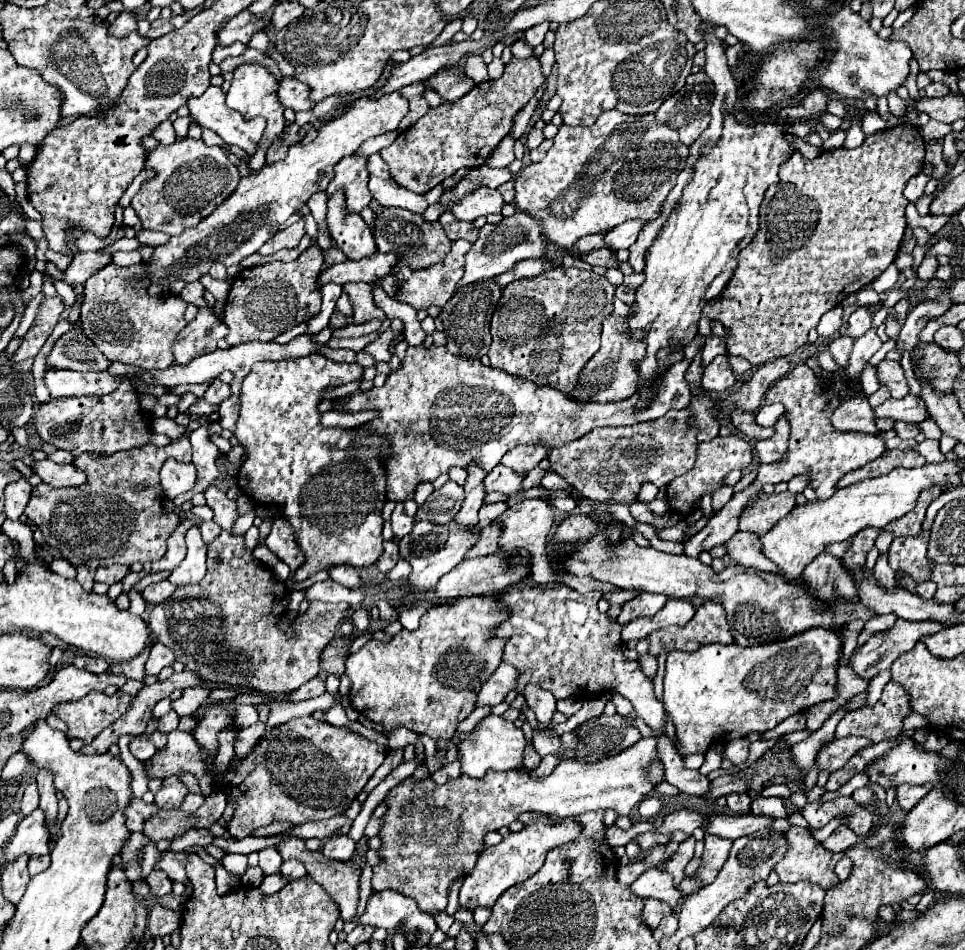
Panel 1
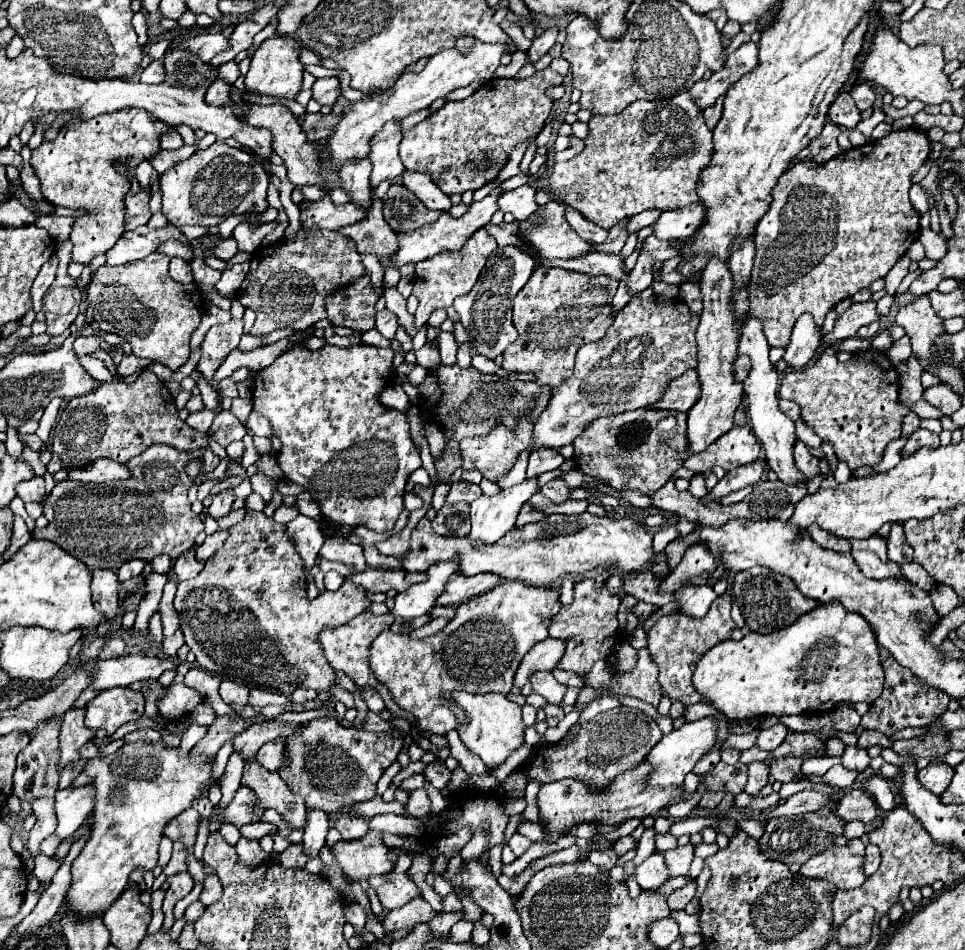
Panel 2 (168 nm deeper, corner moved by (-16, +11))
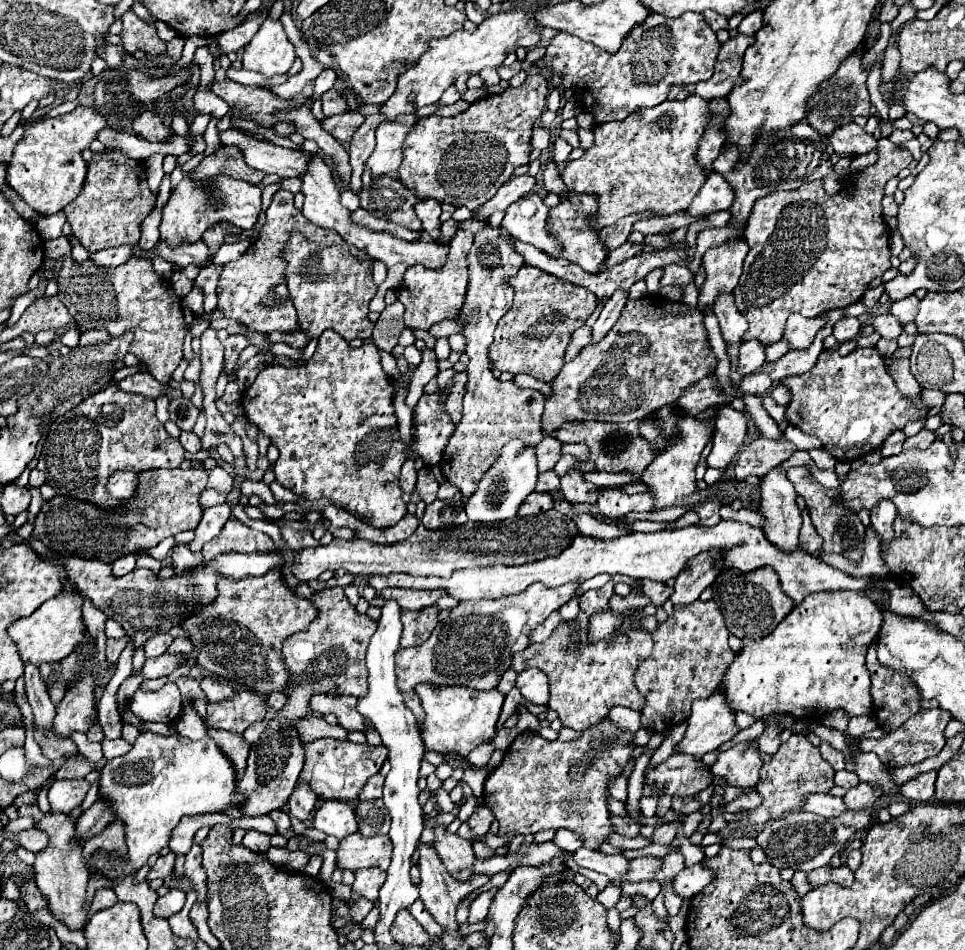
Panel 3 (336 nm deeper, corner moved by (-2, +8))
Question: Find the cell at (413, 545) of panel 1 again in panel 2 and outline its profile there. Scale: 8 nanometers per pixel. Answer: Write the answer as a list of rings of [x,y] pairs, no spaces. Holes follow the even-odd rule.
[[[444,504],[432,520],[434,532],[440,536],[468,536],[470,534],[470,504]]]

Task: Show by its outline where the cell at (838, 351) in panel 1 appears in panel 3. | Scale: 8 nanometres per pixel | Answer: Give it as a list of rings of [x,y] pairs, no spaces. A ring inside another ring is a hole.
[[[846,315],[842,321],[838,321],[834,325],[834,337],[838,343],[846,343],[846,341],[852,341],[860,335],[860,321],[856,317],[850,317]]]

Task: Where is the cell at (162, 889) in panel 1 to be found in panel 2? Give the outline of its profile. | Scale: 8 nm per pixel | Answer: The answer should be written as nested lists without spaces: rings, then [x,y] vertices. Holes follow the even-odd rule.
[[[182,872],[182,874],[176,874],[176,876],[170,876],[168,878],[170,882],[170,888],[166,890],[166,898],[164,898],[164,928],[172,928],[174,924],[174,906],[178,900],[182,900],[192,888],[194,888],[194,880],[188,872]]]

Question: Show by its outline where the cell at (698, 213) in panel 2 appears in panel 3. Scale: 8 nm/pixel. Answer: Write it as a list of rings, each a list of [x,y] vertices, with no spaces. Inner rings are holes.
[[[710,173],[706,183],[702,185],[702,189],[698,191],[698,195],[694,197],[692,205],[686,209],[686,213],[690,217],[700,217],[700,215],[708,215],[722,209],[730,209],[734,201],[734,191],[730,187],[730,183],[718,175],[718,173]]]

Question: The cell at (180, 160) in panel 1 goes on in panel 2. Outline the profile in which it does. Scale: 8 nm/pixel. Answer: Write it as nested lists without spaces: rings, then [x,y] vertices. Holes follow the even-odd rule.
[[[216,140],[208,150],[194,152],[188,160],[176,164],[168,172],[160,176],[160,190],[162,190],[162,212],[168,218],[170,224],[174,226],[218,226],[224,222],[228,216],[238,216],[238,214],[250,214],[250,212],[266,212],[268,202],[266,202],[266,188],[270,184],[270,178],[266,170],[250,158],[250,154],[230,148],[224,142]]]

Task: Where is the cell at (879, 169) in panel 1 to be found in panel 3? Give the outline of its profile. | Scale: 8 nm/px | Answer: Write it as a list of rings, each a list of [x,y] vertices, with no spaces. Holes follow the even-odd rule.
[[[886,137],[878,139],[876,153],[876,163],[852,173],[836,195],[828,195],[824,191],[824,181],[820,179],[792,191],[774,191],[754,203],[744,229],[744,239],[750,251],[744,259],[738,287],[732,291],[736,307],[748,319],[744,341],[756,339],[768,347],[782,339],[788,315],[800,313],[806,317],[818,317],[830,309],[844,309],[862,297],[872,279],[890,269],[890,227],[884,223],[882,215],[884,185],[912,163],[912,155],[908,149],[894,145]]]

